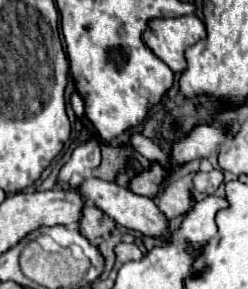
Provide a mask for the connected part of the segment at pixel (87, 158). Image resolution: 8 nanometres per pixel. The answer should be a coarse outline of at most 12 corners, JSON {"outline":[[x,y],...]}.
{"outline":[[94,133],[72,151],[58,183],[86,177],[100,165],[100,141]]}

